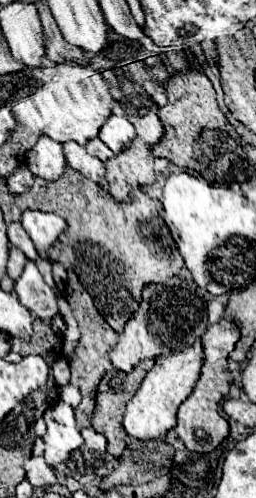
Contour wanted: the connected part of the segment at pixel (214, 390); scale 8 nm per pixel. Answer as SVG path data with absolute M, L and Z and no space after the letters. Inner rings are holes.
M222 320L208 326L206 334L202 336L204 364L202 364L200 380L194 386L192 394L182 402L178 410L178 426L174 428L174 432L180 436L180 440L188 450L212 452L228 436L228 422L220 414L220 402L226 398L230 390L230 382L228 382L230 372L228 372L226 360L228 360L228 354L234 350L238 338L240 338L240 328L230 320Z

